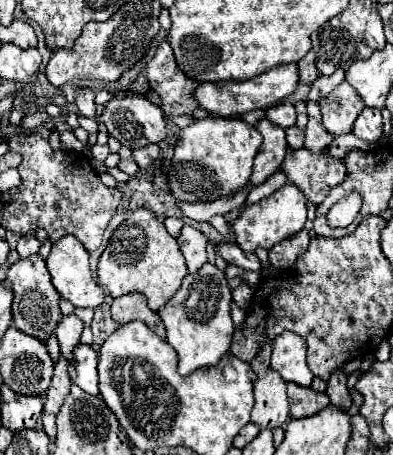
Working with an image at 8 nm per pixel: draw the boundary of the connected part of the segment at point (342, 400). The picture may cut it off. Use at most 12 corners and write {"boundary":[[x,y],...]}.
{"boundary":[[336,369],[328,379],[326,395],[330,405],[350,409],[346,375]]}

